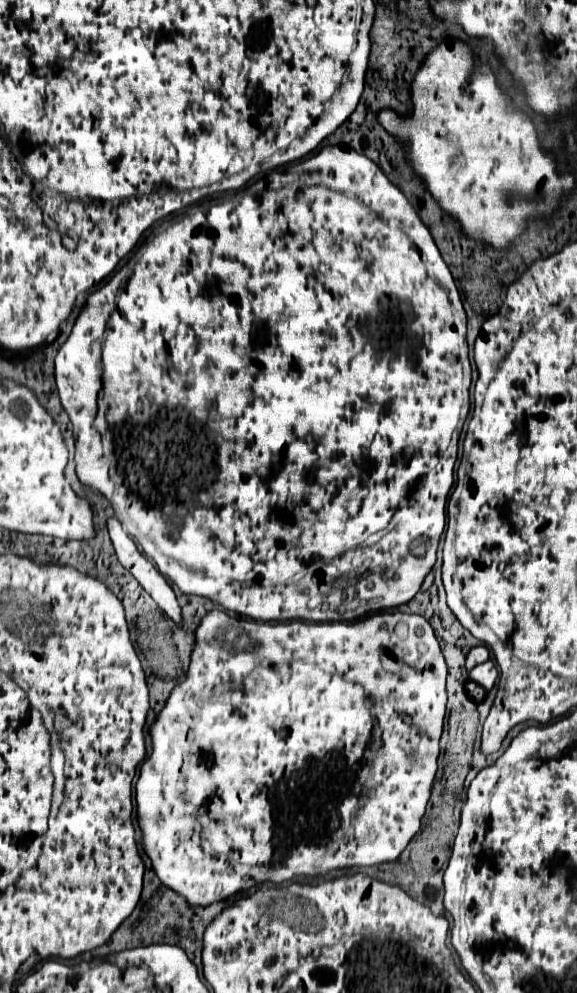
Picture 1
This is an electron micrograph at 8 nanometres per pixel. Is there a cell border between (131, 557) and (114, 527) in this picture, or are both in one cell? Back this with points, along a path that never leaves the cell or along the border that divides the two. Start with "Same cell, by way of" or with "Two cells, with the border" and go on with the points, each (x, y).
Same cell, by way of (120, 545)

